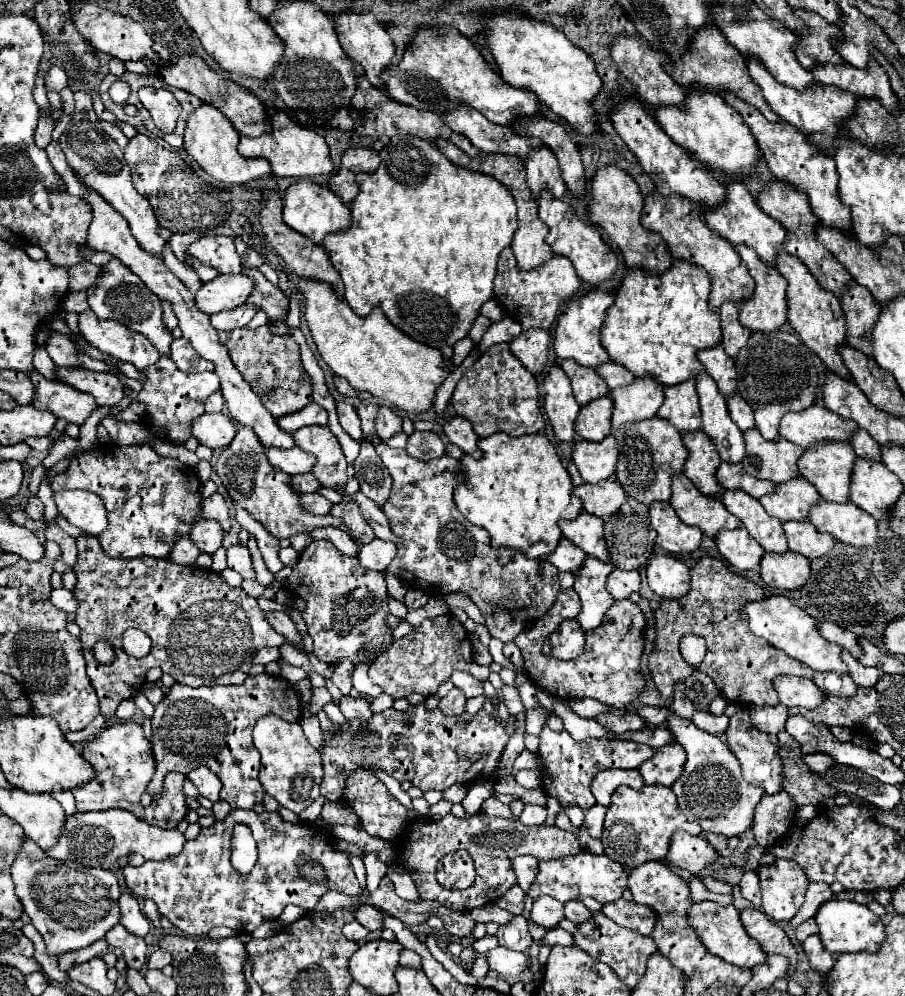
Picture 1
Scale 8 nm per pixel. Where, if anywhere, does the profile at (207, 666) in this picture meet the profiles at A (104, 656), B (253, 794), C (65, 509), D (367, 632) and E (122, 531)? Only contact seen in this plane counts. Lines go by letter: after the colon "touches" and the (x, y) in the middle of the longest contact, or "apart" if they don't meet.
A: touches (95, 657)
B: touches (212, 685)
C: touches (89, 535)
D: apart
E: touches (126, 558)

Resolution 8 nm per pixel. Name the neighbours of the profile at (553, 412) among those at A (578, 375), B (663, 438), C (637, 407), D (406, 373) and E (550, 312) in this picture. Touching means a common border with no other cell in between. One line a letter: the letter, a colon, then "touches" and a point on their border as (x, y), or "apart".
A: touches (570, 384)
B: apart
C: apart
D: apart
E: apart

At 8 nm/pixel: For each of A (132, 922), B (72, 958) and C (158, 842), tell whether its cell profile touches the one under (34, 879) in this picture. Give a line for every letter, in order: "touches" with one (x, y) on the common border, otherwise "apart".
A: touches (119, 907)
B: touches (81, 947)
C: touches (76, 862)

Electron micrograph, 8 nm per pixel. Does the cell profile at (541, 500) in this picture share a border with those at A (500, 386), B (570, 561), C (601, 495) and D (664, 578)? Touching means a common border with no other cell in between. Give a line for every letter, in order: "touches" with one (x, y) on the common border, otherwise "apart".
A: touches (511, 435)
B: touches (554, 549)
C: touches (579, 498)
D: apart

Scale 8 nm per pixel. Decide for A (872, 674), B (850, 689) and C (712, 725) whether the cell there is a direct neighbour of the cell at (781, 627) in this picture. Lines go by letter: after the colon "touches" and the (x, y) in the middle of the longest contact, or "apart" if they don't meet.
A: touches (844, 661)
B: touches (830, 671)
C: apart

